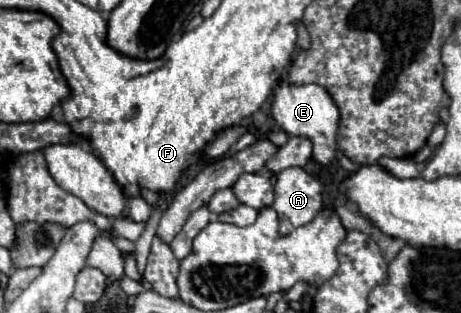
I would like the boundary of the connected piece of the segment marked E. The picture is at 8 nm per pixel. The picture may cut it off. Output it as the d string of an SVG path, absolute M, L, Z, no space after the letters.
M281 82L275 90L273 100L273 118L289 136L305 136L313 142L311 160L323 166L333 164L337 152L337 126L339 126L339 110L329 96L329 92L319 84L295 86Z

